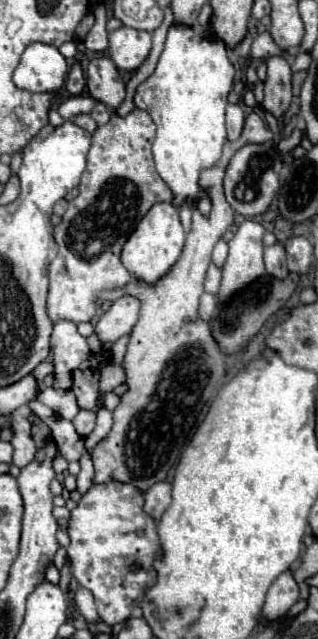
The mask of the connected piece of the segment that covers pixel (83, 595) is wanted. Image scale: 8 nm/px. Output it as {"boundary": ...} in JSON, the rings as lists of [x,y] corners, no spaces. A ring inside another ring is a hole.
{"boundary":[[[79,587],[77,593],[75,593],[75,603],[77,603],[79,613],[81,613],[87,621],[99,621],[97,607],[95,607],[95,599],[93,599],[93,593],[91,593],[91,591]]]}

